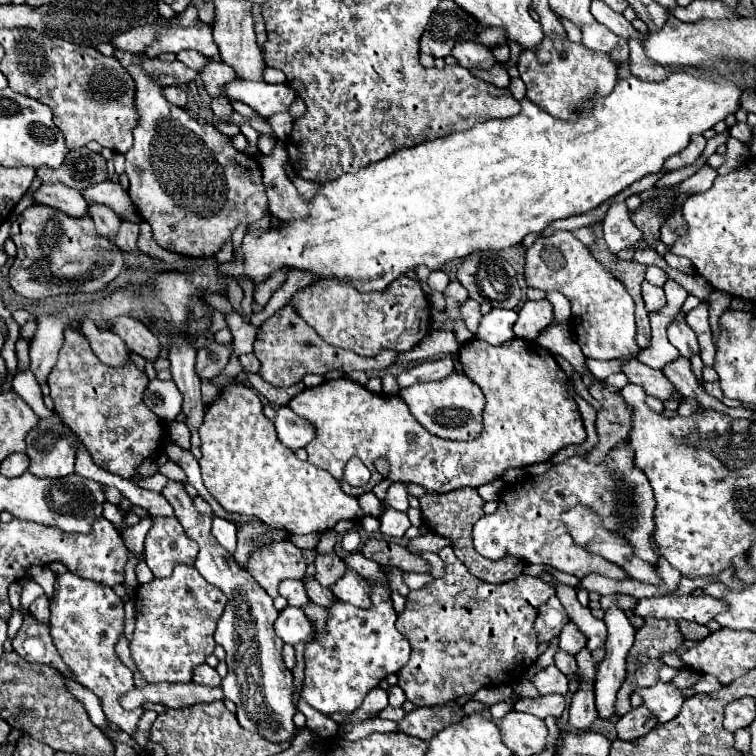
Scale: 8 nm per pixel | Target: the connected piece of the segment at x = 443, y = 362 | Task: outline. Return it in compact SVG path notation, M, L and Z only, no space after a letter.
M444 356L440 360L430 360L430 362L420 362L410 366L408 370L404 370L402 374L398 374L398 386L406 388L412 386L416 382L434 382L434 380L442 380L446 376L450 376L454 372L454 364L452 364L452 356Z

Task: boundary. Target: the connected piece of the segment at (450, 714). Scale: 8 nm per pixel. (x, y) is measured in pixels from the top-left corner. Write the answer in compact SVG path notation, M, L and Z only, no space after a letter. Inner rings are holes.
M448 702L444 706L414 708L398 722L398 732L428 740L436 736L444 726L460 722L460 718L464 718L464 712L462 706L458 706L456 702Z

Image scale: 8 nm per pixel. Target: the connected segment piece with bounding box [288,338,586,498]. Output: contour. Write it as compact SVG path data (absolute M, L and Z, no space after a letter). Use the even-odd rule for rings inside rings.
M512 338L502 346L492 346L482 340L470 340L462 344L458 358L464 366L466 376L472 382L476 382L486 396L484 430L480 438L472 442L454 442L454 440L442 440L438 436L432 436L424 426L420 426L412 418L406 402L398 394L374 394L348 378L338 378L338 380L326 380L320 386L302 390L288 404L296 414L300 414L302 418L310 420L316 426L316 440L310 446L306 446L308 462L330 472L342 484L342 490L356 498L364 492L370 492L378 482L382 482L382 476L374 468L374 460L380 456L386 456L390 462L390 474L388 474L390 482L406 482L406 484L412 482L412 484L424 486L430 492L450 492L450 490L464 488L464 486L478 488L482 484L488 484L500 478L502 472L508 468L524 468L524 466L532 466L538 462L546 462L558 450L572 446L572 444L580 446L586 440L586 430L584 430L584 422L582 422L578 404L566 392L568 378L558 366L558 362L554 360L554 354L542 348L538 342ZM352 456L360 458L362 464L372 472L372 478L366 486L354 488L342 482L344 466Z

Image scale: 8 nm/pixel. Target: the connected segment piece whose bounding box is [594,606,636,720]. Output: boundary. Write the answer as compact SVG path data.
M612 606L604 614L604 622L608 626L608 640L606 640L606 656L600 662L600 670L596 676L596 710L598 718L608 720L616 714L616 692L620 690L626 678L626 656L634 642L634 626L630 624L628 616Z

